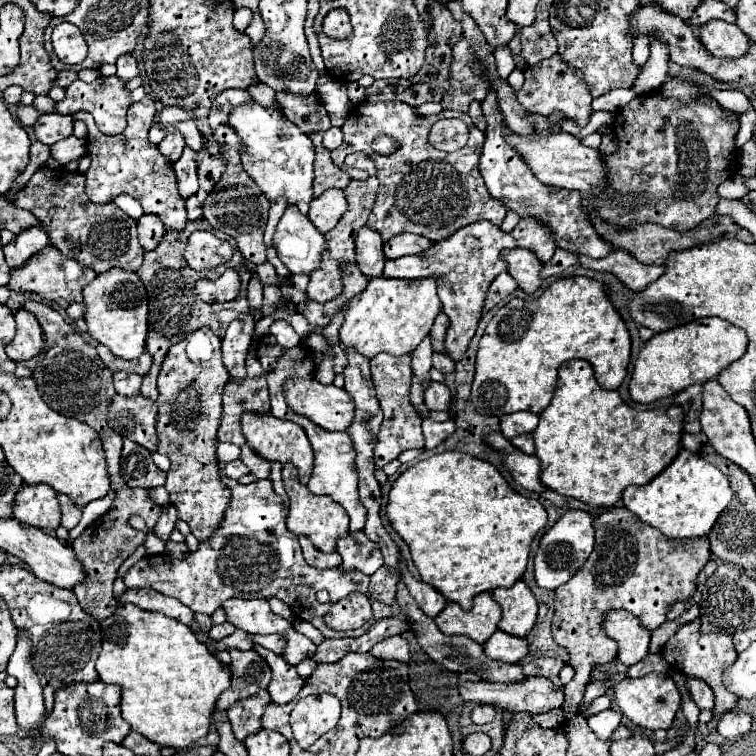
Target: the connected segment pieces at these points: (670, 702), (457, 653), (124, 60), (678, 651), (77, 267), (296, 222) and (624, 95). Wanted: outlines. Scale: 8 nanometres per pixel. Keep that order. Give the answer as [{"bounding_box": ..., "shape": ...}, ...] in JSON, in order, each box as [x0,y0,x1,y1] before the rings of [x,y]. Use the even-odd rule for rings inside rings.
[{"bounding_box":[614,674,680,730],"shape":[[[648,674],[642,678],[624,678],[622,682],[618,682],[614,686],[616,692],[616,704],[620,708],[620,712],[634,724],[640,728],[648,728],[648,730],[658,730],[658,728],[670,728],[674,714],[680,708],[680,690],[676,686],[676,682],[666,676],[666,674]]]},{"bounding_box":[396,580,526,682],"shape":[[[400,580],[398,582],[398,594],[396,594],[396,600],[402,608],[402,612],[408,616],[408,620],[414,620],[416,624],[416,638],[420,642],[420,646],[424,648],[424,652],[440,662],[442,666],[446,666],[448,670],[454,670],[454,672],[474,672],[478,674],[482,680],[488,680],[488,682],[520,682],[522,678],[526,678],[522,674],[522,666],[520,664],[506,664],[506,662],[496,662],[496,660],[490,660],[486,654],[484,654],[484,648],[478,644],[478,642],[470,642],[470,638],[462,638],[462,636],[448,636],[448,634],[442,634],[438,630],[438,626],[434,624],[432,618],[428,618],[426,614],[422,614],[422,610],[416,606],[416,602],[410,598],[404,582]]]},{"bounding_box":[116,52,140,80],"shape":[[[132,52],[122,54],[122,56],[118,58],[118,62],[116,62],[116,68],[118,68],[116,74],[118,74],[122,80],[130,80],[130,78],[134,78],[134,76],[140,74],[138,60],[136,60],[136,56],[134,56]]]},{"bounding_box":[662,620,738,720],"shape":[[[694,620],[694,622],[690,622],[690,624],[678,628],[678,632],[666,642],[666,646],[664,646],[664,650],[662,650],[662,656],[666,658],[666,662],[668,662],[674,670],[678,670],[678,672],[682,672],[682,674],[688,674],[688,676],[696,676],[696,678],[704,680],[704,682],[712,688],[712,692],[714,692],[714,696],[716,696],[716,702],[714,702],[714,708],[712,708],[714,720],[718,720],[724,712],[730,712],[730,710],[736,708],[738,698],[736,698],[732,692],[728,692],[728,688],[726,688],[724,682],[722,682],[724,672],[726,672],[726,670],[736,662],[736,658],[738,658],[730,634],[704,634],[704,632],[700,632],[698,620]]]},{"bounding_box":[8,246,96,308],"shape":[[[46,246],[44,250],[40,250],[38,254],[34,254],[26,266],[22,266],[20,270],[12,270],[12,278],[8,282],[10,290],[20,290],[20,292],[36,292],[40,294],[44,300],[54,300],[60,308],[66,308],[72,302],[82,302],[82,288],[86,284],[90,284],[96,278],[96,272],[82,266],[80,262],[72,260],[72,258],[64,258],[62,252],[54,246]]]},{"bounding_box":[274,208,326,276],"shape":[[[286,208],[276,226],[274,248],[290,274],[310,276],[322,262],[326,238],[308,218],[302,218],[296,210]]]},{"bounding_box":[592,90,634,112],"shape":[[[614,90],[614,92],[608,92],[600,98],[594,98],[592,100],[592,110],[610,110],[610,112],[616,112],[618,108],[626,106],[626,102],[630,102],[630,98],[634,98],[632,90]]]}]

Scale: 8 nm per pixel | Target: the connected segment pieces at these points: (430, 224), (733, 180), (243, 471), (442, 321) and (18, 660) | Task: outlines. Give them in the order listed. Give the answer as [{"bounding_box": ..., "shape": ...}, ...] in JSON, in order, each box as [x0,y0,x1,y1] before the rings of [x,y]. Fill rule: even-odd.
[{"bounding_box":[332,100,506,242],"shape":[[[390,100],[390,102],[362,102],[350,110],[344,126],[344,142],[340,148],[332,150],[332,160],[344,166],[344,156],[350,152],[366,152],[374,158],[380,190],[376,206],[368,218],[368,226],[376,228],[384,242],[402,232],[414,232],[426,236],[432,242],[450,238],[456,230],[474,224],[478,220],[488,220],[501,226],[506,210],[502,202],[490,198],[486,184],[482,182],[478,160],[482,154],[484,132],[480,132],[466,113],[443,110],[436,116],[420,116],[414,106]],[[460,118],[470,127],[470,140],[462,150],[442,152],[428,144],[428,130],[436,120]],[[390,136],[396,140],[398,148],[392,154],[376,154],[372,150],[374,138]]]},{"bounding_box":[717,175,750,200],"shape":[[[734,175],[724,182],[722,182],[718,188],[717,192],[721,198],[727,198],[731,200],[742,199],[750,190],[746,188],[743,178],[740,175]]]},{"bounding_box":[224,460,250,480],"shape":[[[238,460],[238,462],[226,464],[226,466],[224,466],[224,472],[226,472],[226,476],[228,476],[228,478],[232,478],[232,480],[240,480],[240,478],[242,478],[242,476],[246,476],[250,470],[246,468],[246,464],[242,464],[242,462]]]},{"bounding_box":[430,314,450,354],"shape":[[[438,314],[436,316],[436,322],[432,326],[432,332],[430,332],[432,344],[434,344],[434,350],[436,352],[444,352],[446,354],[446,350],[444,350],[444,338],[446,338],[448,326],[450,326],[450,320],[446,318],[446,314]]]},{"bounding_box":[6,632,44,732],"shape":[[[18,632],[18,644],[14,654],[10,656],[6,672],[18,680],[16,686],[16,720],[20,730],[36,732],[44,722],[44,702],[42,702],[42,686],[36,672],[30,666],[30,640],[26,634]]]}]

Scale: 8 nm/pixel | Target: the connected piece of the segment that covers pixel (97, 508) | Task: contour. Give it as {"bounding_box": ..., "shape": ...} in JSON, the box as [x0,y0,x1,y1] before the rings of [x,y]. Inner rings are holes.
{"bounding_box":[66,488,115,544],"shape":[[[111,488],[106,497],[88,503],[84,507],[82,518],[78,526],[70,532],[70,538],[68,538],[66,542],[68,542],[68,544],[72,544],[72,542],[74,542],[74,538],[78,538],[78,536],[86,530],[86,526],[88,527],[92,522],[94,522],[94,520],[106,513],[111,507],[114,498],[115,491]]]}

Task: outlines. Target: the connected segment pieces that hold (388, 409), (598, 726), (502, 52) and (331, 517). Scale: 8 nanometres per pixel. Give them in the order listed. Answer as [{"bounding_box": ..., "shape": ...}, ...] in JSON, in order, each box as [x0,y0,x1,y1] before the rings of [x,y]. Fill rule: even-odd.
[{"bounding_box":[370,354,424,470],"shape":[[[378,354],[370,358],[372,366],[372,382],[376,388],[376,396],[380,402],[380,408],[384,412],[384,422],[378,432],[378,442],[374,448],[374,464],[376,470],[382,470],[388,462],[396,460],[404,450],[410,448],[424,448],[424,436],[422,436],[422,416],[414,410],[410,404],[410,386],[412,386],[412,358],[406,356],[390,356],[390,354]]]},{"bounding_box":[588,710,622,738],"shape":[[[604,710],[604,712],[598,712],[594,716],[588,718],[588,726],[592,728],[592,732],[600,738],[610,738],[614,728],[622,722],[622,714],[616,712],[616,710]]]},{"bounding_box":[494,46,516,78],"shape":[[[498,46],[494,50],[494,56],[496,56],[496,66],[498,66],[498,74],[502,78],[508,78],[508,74],[516,68],[514,64],[514,58],[512,58],[512,52],[508,46]]]},{"bounding_box":[282,464,348,552],"shape":[[[284,464],[282,468],[282,482],[286,488],[286,494],[290,498],[290,512],[288,512],[288,530],[294,534],[306,534],[314,546],[322,552],[334,552],[336,550],[336,540],[348,534],[348,518],[346,510],[338,502],[334,502],[330,496],[318,496],[308,490],[306,484],[298,480],[298,470],[294,464]]]}]

